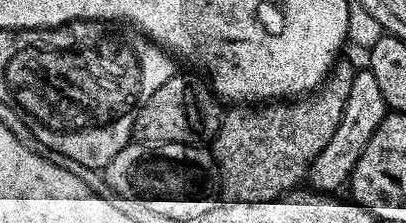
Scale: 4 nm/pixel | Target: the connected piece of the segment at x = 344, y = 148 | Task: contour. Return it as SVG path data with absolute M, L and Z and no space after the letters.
M362 69L355 74L354 84L348 93L348 101L344 105L344 113L332 141L324 145L324 149L312 161L308 172L308 183L315 187L318 193L334 193L337 187L347 186L350 174L354 171L360 153L368 145L372 133L380 125L380 121L388 113L384 93L380 93L380 84L368 69Z

